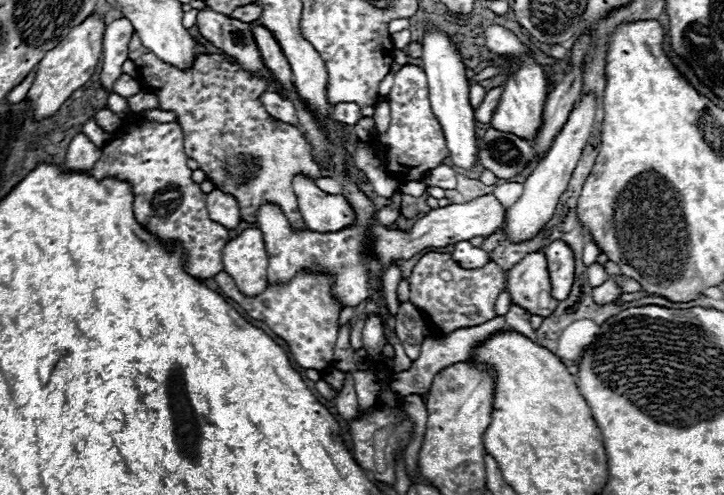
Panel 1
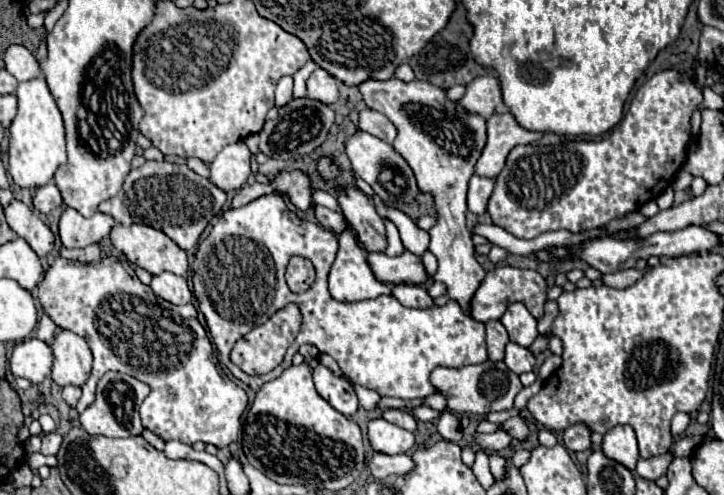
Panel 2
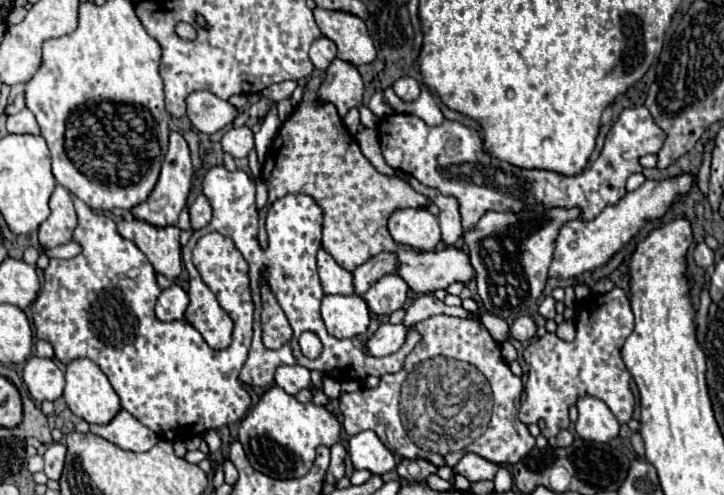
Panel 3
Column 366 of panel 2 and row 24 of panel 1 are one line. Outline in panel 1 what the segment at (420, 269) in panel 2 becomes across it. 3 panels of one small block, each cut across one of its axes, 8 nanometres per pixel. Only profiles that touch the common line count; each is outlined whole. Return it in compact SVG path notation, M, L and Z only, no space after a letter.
M256 24L252 28L252 32L254 32L254 40L258 44L258 50L262 52L266 68L272 72L272 76L278 82L282 82L284 86L290 86L290 82L292 82L292 68L288 64L286 54L280 48L280 44L276 42L274 34L268 28L260 26L260 24Z

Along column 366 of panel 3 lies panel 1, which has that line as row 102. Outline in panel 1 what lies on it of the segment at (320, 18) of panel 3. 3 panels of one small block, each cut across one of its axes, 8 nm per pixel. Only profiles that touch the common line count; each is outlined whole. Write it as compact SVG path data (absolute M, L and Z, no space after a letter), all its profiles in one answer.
M90 14L82 24L74 26L68 36L50 52L46 52L46 56L38 62L38 74L36 80L28 92L28 100L32 104L34 110L34 118L42 120L46 116L50 116L52 112L56 112L62 102L66 98L70 98L70 94L80 88L82 84L86 84L90 80L90 76L96 72L98 60L102 56L102 38L104 38L104 16L100 14Z

